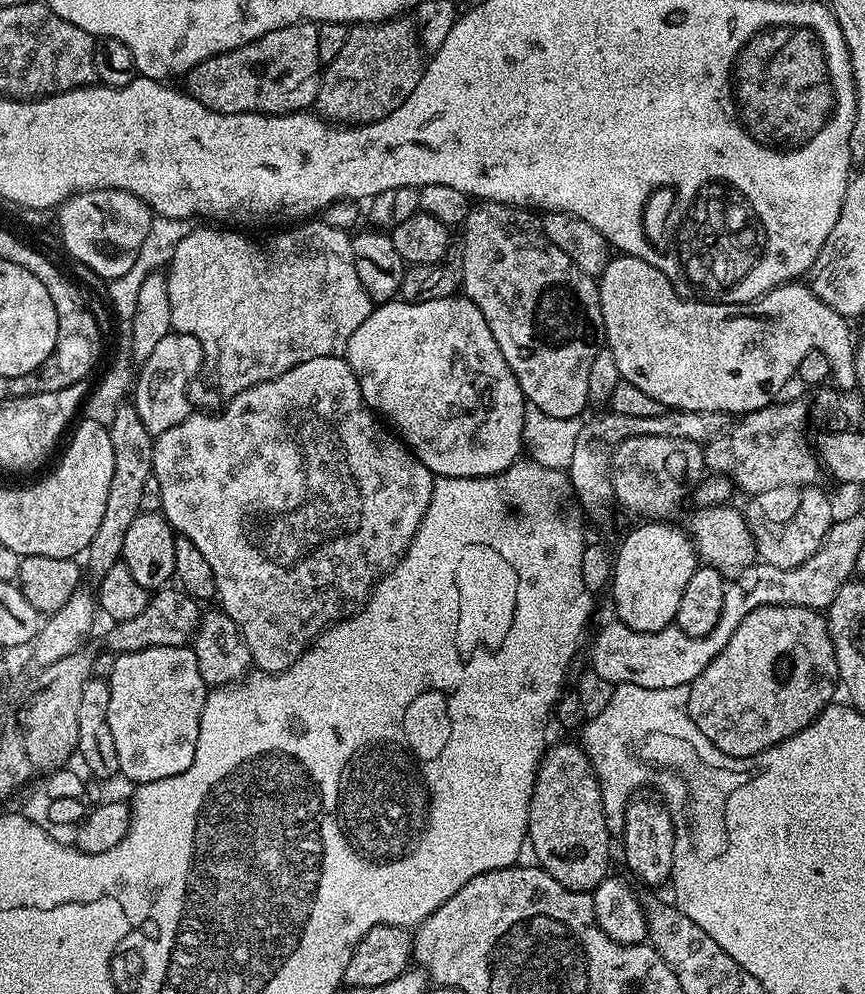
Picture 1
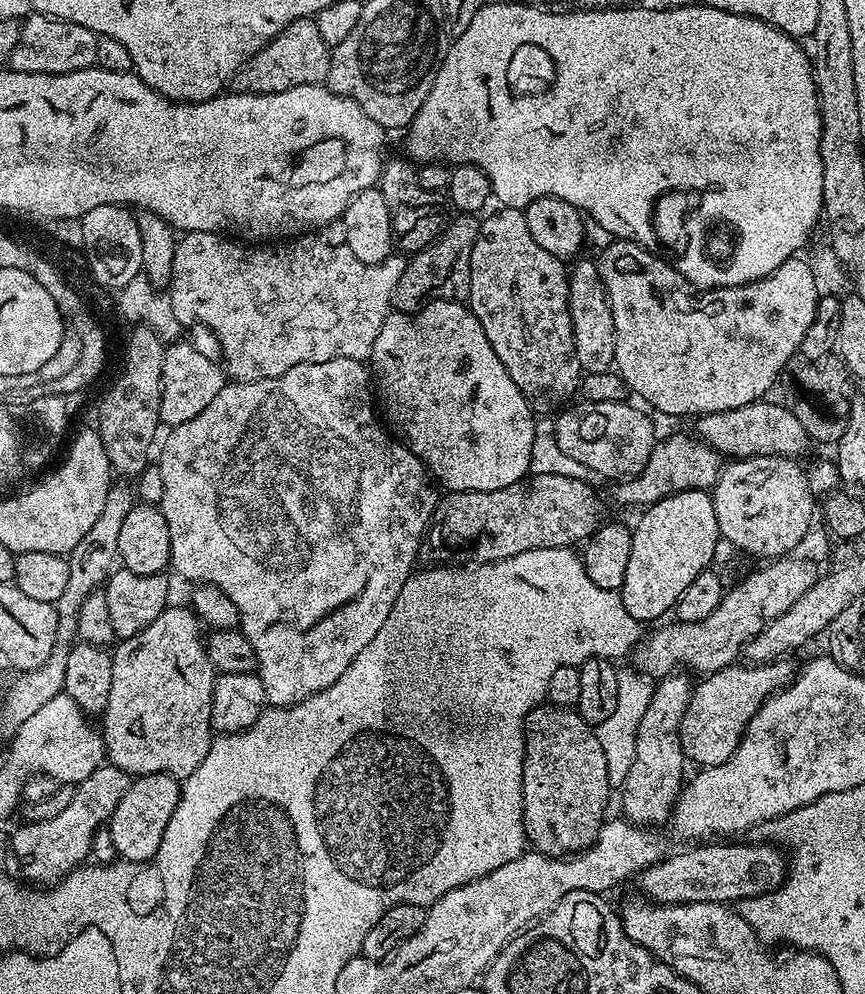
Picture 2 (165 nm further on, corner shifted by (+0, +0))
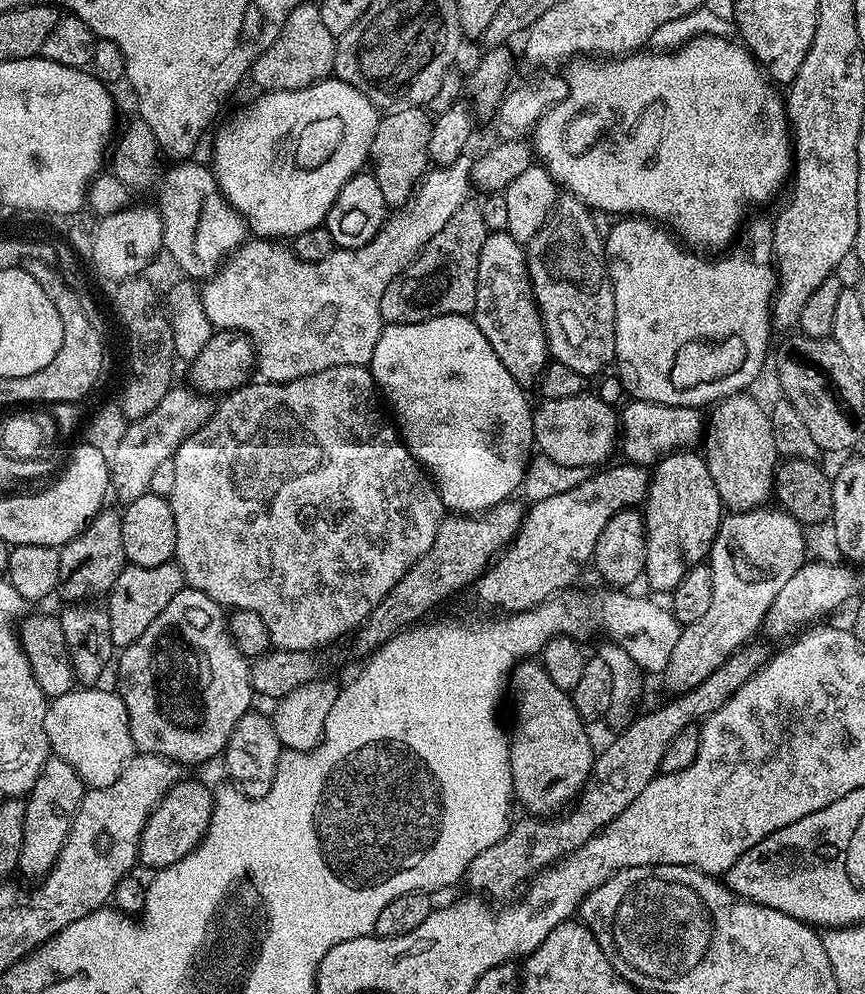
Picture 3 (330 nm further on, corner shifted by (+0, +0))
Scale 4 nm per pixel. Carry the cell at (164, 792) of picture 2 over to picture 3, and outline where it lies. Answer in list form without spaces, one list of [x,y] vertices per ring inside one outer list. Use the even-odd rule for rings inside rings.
[[[181,779],[160,800],[160,804],[150,814],[146,826],[140,835],[140,854],[138,857],[141,865],[159,870],[169,868],[174,862],[186,858],[190,850],[200,844],[201,838],[206,834],[212,817],[213,789],[207,788],[200,780]]]

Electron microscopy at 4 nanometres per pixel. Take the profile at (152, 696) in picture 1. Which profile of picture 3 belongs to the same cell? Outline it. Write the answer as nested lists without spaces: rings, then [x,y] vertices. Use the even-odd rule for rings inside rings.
[[[186,586],[178,594],[174,594],[170,606],[166,606],[166,610],[162,610],[162,614],[158,614],[158,618],[154,618],[154,622],[150,622],[150,627],[146,629],[146,634],[142,634],[142,638],[138,638],[138,642],[134,642],[122,649],[118,659],[115,661],[114,672],[115,668],[116,684],[114,684],[114,688],[115,691],[120,693],[122,702],[126,706],[126,714],[130,722],[130,734],[133,742],[136,743],[137,749],[149,756],[162,756],[164,759],[171,760],[181,766],[204,764],[207,760],[214,759],[215,756],[217,759],[228,744],[228,739],[234,730],[234,726],[238,726],[241,718],[253,707],[254,693],[252,690],[250,664],[238,650],[236,643],[232,641],[232,636],[228,632],[228,616],[225,609],[218,602],[214,602],[209,596],[202,594],[196,588]]]

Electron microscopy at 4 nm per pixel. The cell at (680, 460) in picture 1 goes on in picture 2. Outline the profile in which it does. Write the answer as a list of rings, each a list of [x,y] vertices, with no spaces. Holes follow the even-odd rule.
[[[622,400],[579,403],[565,407],[554,420],[556,445],[564,456],[574,458],[574,462],[582,462],[589,473],[615,478],[637,476],[642,466],[646,466],[658,439],[656,428],[647,416],[649,413],[643,407],[635,408],[632,402]]]

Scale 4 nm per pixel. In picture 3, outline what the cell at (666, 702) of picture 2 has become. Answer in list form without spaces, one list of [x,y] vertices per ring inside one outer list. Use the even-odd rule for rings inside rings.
[[[776,506],[732,512],[721,519],[706,561],[712,567],[714,578],[714,595],[708,613],[700,621],[681,627],[674,654],[670,654],[670,662],[662,674],[673,693],[697,688],[726,658],[749,643],[755,632],[761,631],[770,602],[774,602],[782,585],[806,563],[804,532],[799,521]]]

